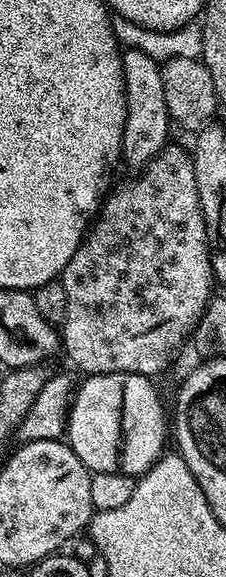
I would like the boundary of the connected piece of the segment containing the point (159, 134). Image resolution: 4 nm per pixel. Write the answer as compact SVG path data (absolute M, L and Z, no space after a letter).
M123 48L122 74L124 75L124 91L126 92L126 122L122 136L121 164L131 165L135 171L145 167L154 156L165 149L168 144L172 122L168 103L164 103L164 79L162 65L152 55L146 55L139 49Z

